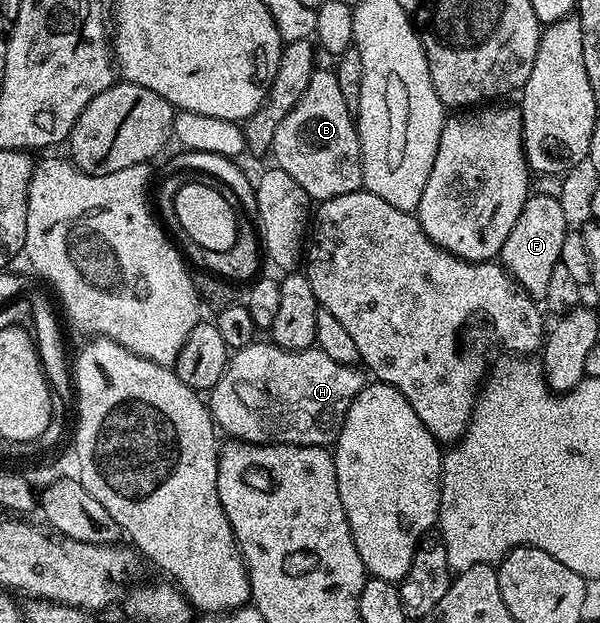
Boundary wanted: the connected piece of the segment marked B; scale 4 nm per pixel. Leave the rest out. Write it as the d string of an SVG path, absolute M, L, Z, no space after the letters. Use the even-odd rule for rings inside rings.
M314 68L307 91L279 123L271 150L276 168L287 171L314 202L320 203L362 188L361 144L354 114L349 113L332 68Z

